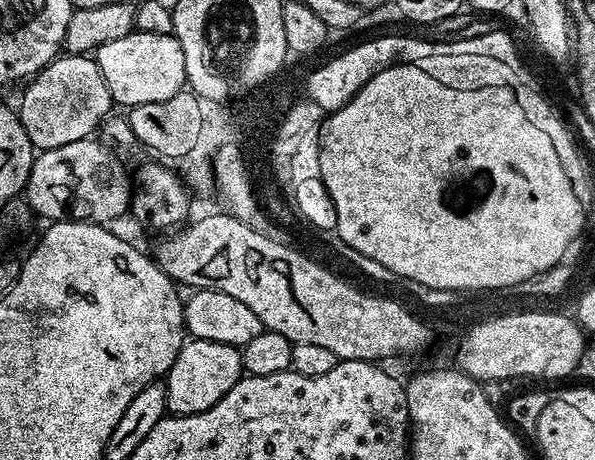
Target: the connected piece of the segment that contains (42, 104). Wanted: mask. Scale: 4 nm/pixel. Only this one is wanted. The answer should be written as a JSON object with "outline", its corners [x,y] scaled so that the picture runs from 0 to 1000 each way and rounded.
{"outline":[[[145,117],[99,120],[82,143],[55,167],[44,187],[44,202],[37,209],[37,228],[29,228],[27,241],[30,254],[37,261],[47,300],[57,311],[59,324],[64,326],[114,317],[114,309],[134,309],[156,298],[170,280],[171,263],[188,243],[185,198],[175,178],[175,161],[168,161],[163,128]]]}

